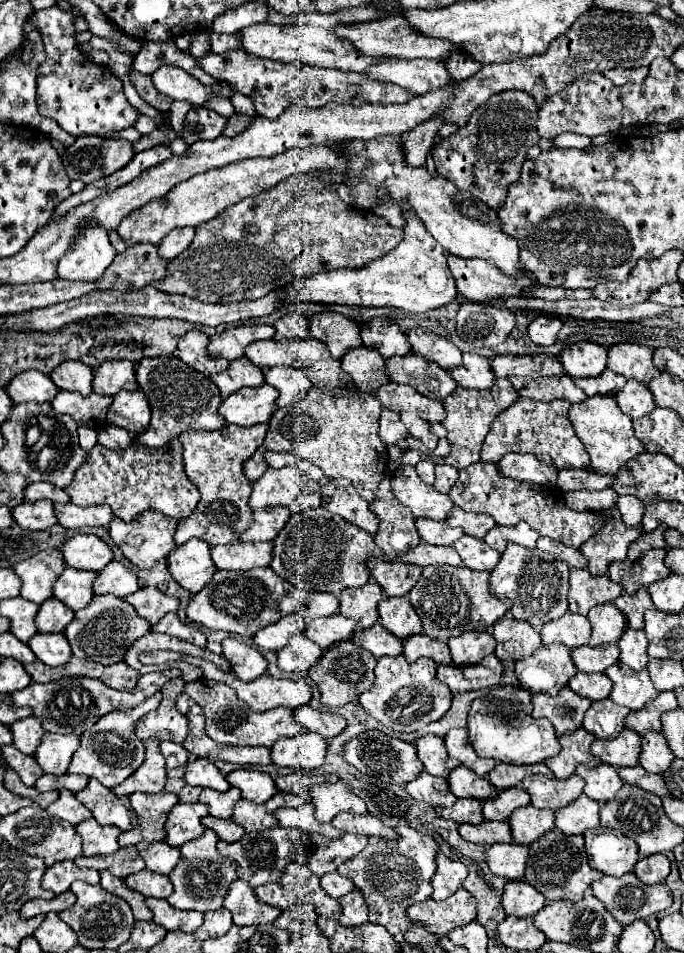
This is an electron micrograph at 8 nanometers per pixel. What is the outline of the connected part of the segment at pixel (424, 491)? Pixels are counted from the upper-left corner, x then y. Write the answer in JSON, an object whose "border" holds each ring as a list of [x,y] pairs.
{"border":[[[402,465],[394,471],[392,493],[402,505],[410,507],[416,517],[444,521],[454,507],[448,495],[438,493],[432,485],[422,483],[412,465]]]}

